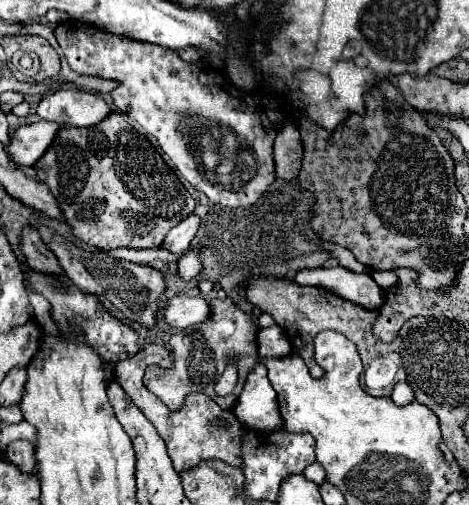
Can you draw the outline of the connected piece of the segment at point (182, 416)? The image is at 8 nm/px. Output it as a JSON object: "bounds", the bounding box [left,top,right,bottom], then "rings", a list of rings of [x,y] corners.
{"bounds":[115,345,241,471],"rings":[[[145,345],[137,357],[121,361],[121,365],[115,367],[115,381],[123,387],[123,391],[133,399],[133,403],[145,413],[145,417],[153,423],[153,427],[159,431],[167,445],[167,453],[173,461],[173,467],[177,471],[193,469],[205,459],[221,459],[227,465],[241,465],[241,445],[237,445],[237,429],[241,429],[241,423],[235,417],[229,417],[229,429],[217,429],[213,423],[213,417],[217,413],[223,413],[223,409],[203,393],[193,393],[187,397],[185,405],[179,411],[167,409],[165,403],[161,403],[159,397],[155,397],[147,387],[143,385],[143,373],[149,365],[159,365],[159,367],[169,367],[173,365],[171,353],[163,345]]]}

